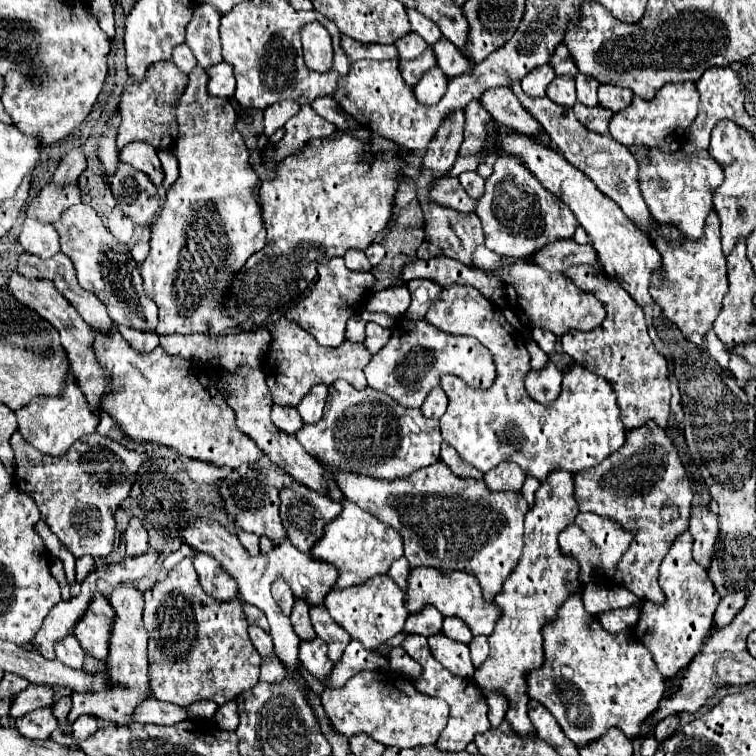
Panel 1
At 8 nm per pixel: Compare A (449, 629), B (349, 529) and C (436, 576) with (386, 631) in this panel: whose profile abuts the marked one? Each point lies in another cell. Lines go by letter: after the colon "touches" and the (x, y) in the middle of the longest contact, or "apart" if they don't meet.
A: apart
B: touches (361, 582)
C: touches (403, 603)

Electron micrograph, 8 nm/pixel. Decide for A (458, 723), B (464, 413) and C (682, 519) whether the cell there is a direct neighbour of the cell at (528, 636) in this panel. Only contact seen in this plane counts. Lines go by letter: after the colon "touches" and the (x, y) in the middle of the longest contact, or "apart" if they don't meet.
A: touches (477, 685)
B: touches (557, 468)
C: touches (574, 495)

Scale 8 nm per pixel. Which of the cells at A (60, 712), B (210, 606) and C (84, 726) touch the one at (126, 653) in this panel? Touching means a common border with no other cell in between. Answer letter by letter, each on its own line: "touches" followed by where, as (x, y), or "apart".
A: touches (69, 712)
B: touches (147, 649)
C: touches (84, 714)

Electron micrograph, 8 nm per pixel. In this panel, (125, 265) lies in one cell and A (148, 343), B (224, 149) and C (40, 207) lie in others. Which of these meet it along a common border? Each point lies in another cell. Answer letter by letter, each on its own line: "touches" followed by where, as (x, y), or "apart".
A: touches (136, 327)
B: touches (149, 296)
C: touches (65, 210)

